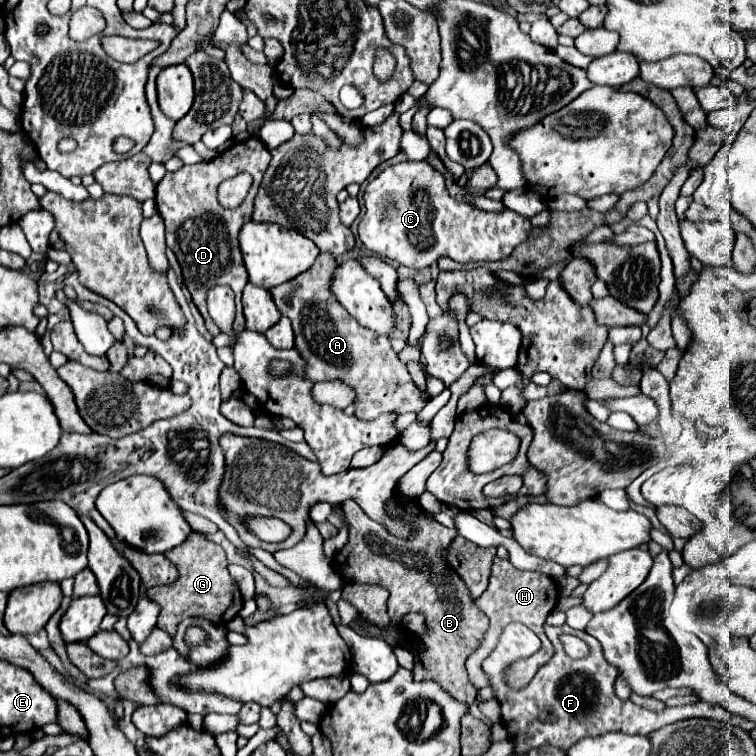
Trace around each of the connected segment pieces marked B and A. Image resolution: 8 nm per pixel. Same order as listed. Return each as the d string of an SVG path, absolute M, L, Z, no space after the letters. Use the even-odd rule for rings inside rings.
M345 501L343 511L349 521L349 541L333 557L333 567L339 575L349 577L351 583L381 585L389 591L387 613L391 623L387 625L383 641L393 649L405 647L413 653L415 679L435 679L447 693L455 695L455 699L469 705L475 703L477 689L469 681L465 661L483 641L489 619L475 605L463 579L443 559L443 551L457 537L457 531L443 529L439 523L423 523L415 539L401 541L389 535L385 527L371 521L355 501ZM409 613L425 615L427 629L421 635L409 631L403 623ZM417 645L425 649L421 651Z
M321 253L311 269L295 279L271 289L271 295L283 315L293 323L295 347L307 359L307 377L313 381L343 379L357 393L355 415L373 419L381 413L421 411L427 397L419 393L407 367L397 359L387 337L361 327L331 293L331 279L337 261L331 253Z

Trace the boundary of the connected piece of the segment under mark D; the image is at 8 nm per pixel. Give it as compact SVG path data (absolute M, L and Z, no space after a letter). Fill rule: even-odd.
M249 137L247 141L233 143L227 151L215 155L211 161L203 161L197 165L185 165L183 169L175 173L167 173L159 183L157 183L157 213L165 221L165 233L167 233L167 247L177 255L181 269L183 269L183 279L187 289L193 295L195 305L199 307L201 315L205 317L205 325L213 335L219 335L221 329L213 323L213 319L207 313L207 291L213 289L215 285L229 285L235 293L235 303L237 303L237 317L233 323L233 331L243 331L245 329L245 317L241 311L241 293L243 287L247 285L247 269L241 257L239 249L239 229L251 221L253 213L253 197L259 189L263 171L267 169L271 161L271 153L263 145L261 139ZM237 173L251 173L253 185L249 189L247 199L235 207L235 209L225 209L217 201L217 187L221 181L235 177Z

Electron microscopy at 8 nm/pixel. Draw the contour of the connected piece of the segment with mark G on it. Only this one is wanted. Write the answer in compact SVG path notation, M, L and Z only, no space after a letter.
M193 531L185 543L179 547L163 553L171 563L177 567L177 581L171 585L159 585L149 589L149 597L155 599L155 603L161 605L161 615L157 621L157 627L167 631L171 637L177 631L177 625L183 617L203 617L211 623L229 623L241 609L241 595L227 571L227 557L225 551L209 541L203 533Z

